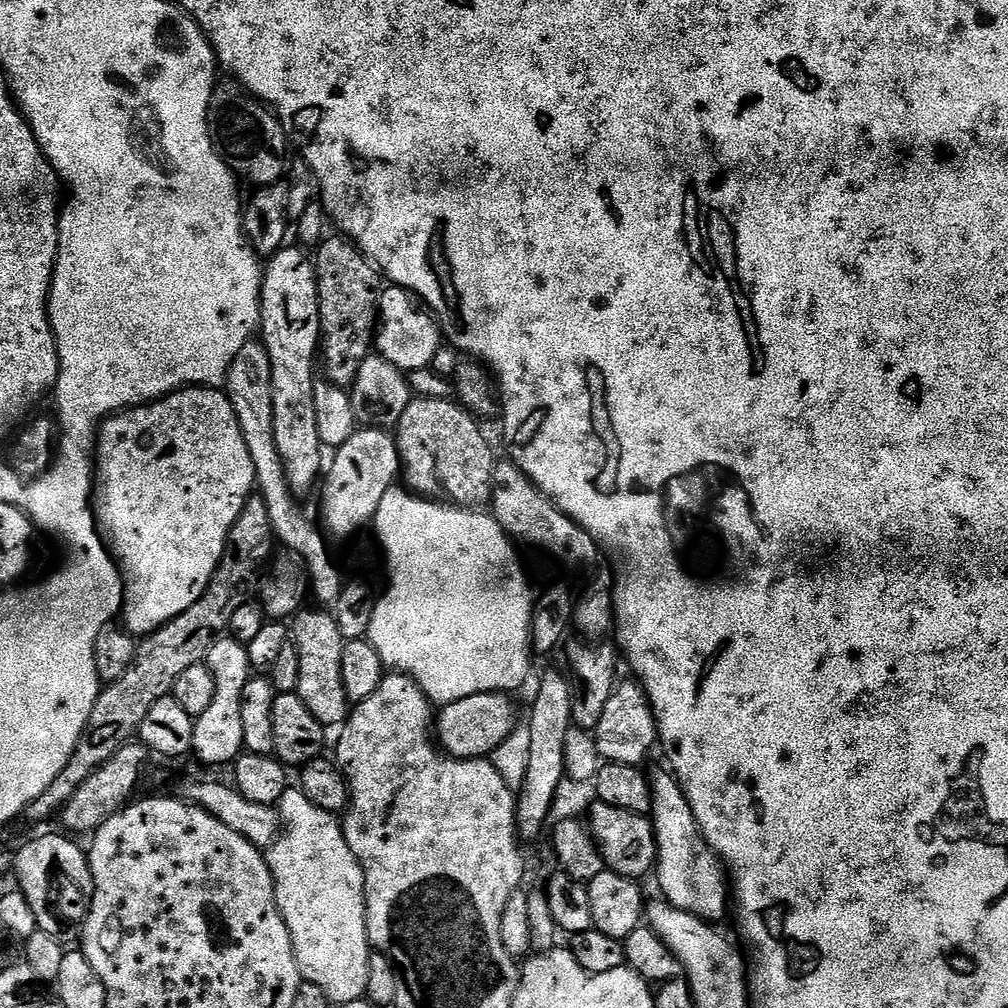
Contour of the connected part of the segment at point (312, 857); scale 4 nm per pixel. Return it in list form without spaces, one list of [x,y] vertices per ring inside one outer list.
[[[299,787],[286,789],[278,811],[281,830],[271,848],[267,849],[266,859],[276,887],[278,910],[290,930],[300,975],[307,983],[318,986],[333,1005],[342,1006],[346,1002],[365,999],[370,945],[364,905],[364,867],[350,850],[341,821],[333,813],[314,806]]]

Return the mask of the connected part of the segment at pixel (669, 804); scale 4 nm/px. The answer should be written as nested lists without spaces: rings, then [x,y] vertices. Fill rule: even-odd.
[[[664,766],[649,771],[647,777],[652,790],[650,819],[656,839],[654,877],[660,883],[660,892],[664,895],[661,897],[673,908],[700,920],[717,922],[730,912],[730,884],[726,879],[726,869],[712,847],[704,841],[679,780]]]

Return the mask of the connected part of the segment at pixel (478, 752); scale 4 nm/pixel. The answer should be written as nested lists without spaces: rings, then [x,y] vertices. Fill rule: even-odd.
[[[483,692],[470,694],[470,698],[458,698],[458,702],[443,705],[434,720],[434,736],[439,747],[454,760],[482,760],[491,757],[517,727],[516,708],[512,705],[512,699],[511,695],[503,692]]]

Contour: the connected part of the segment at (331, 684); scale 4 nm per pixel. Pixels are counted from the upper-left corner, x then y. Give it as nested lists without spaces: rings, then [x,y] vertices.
[[[308,611],[297,612],[290,621],[290,640],[296,645],[298,654],[298,686],[295,693],[306,711],[325,729],[332,730],[332,727],[335,729],[343,725],[350,711],[342,674],[342,650],[346,641],[342,638],[342,630],[338,630],[338,622],[332,617],[331,611]]]

